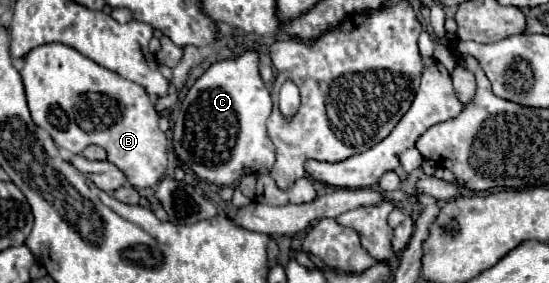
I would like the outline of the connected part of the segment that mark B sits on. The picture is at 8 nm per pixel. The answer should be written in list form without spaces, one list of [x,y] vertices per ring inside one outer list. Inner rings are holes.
[[[62,43],[40,45],[32,49],[24,59],[26,59],[26,65],[20,71],[20,75],[24,81],[24,89],[26,89],[28,109],[32,113],[34,123],[46,129],[58,147],[64,147],[70,153],[82,153],[88,145],[100,145],[102,149],[106,149],[108,161],[114,163],[126,175],[126,181],[132,187],[148,189],[160,181],[168,165],[168,139],[160,131],[158,127],[160,117],[154,105],[150,103],[146,91],[140,85],[128,79],[122,79],[118,73],[106,67],[100,67],[92,59],[84,57],[76,49],[62,45]],[[86,93],[98,93],[106,97],[82,97]]]

